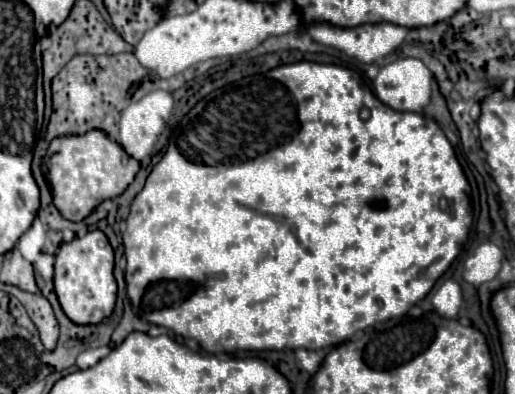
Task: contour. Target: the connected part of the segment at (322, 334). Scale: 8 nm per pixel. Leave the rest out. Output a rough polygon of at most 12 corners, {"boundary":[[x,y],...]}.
{"boundary":[[346,67],[200,99],[122,235],[138,317],[322,349],[466,241],[438,123]]}

